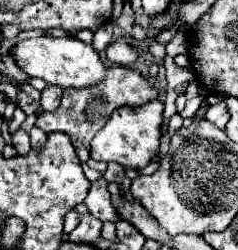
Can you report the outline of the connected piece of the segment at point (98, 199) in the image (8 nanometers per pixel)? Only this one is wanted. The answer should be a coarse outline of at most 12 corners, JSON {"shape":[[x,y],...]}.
{"shape":[[106,179],[90,185],[84,205],[100,221],[118,221]]}

